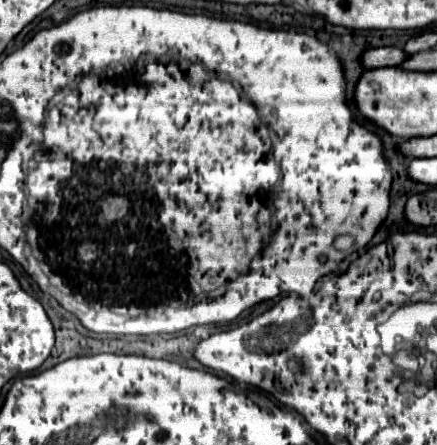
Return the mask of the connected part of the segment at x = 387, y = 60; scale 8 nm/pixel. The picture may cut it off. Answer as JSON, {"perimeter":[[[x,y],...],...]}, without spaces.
{"perimeter":[[[377,47],[377,49],[367,49],[359,61],[365,69],[375,69],[375,67],[399,65],[405,57],[407,55],[399,47]]]}

